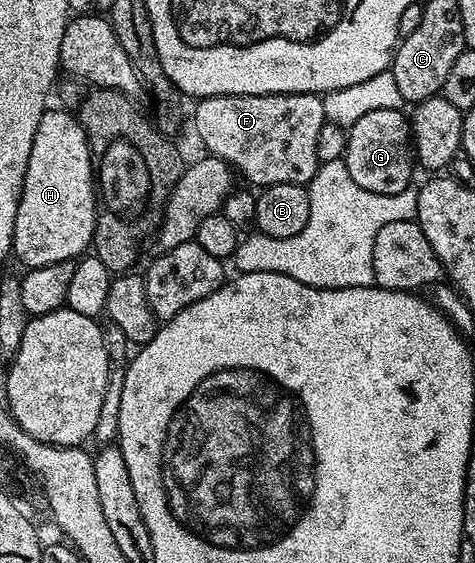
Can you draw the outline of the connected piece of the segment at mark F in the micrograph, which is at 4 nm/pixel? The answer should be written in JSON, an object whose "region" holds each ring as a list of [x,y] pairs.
{"region":[[[317,93],[296,95],[211,95],[200,100],[201,107],[193,111],[193,123],[204,149],[228,163],[238,176],[249,183],[258,183],[264,189],[280,183],[308,185],[317,176],[318,161],[315,145],[319,142],[319,129],[327,122]]]}

